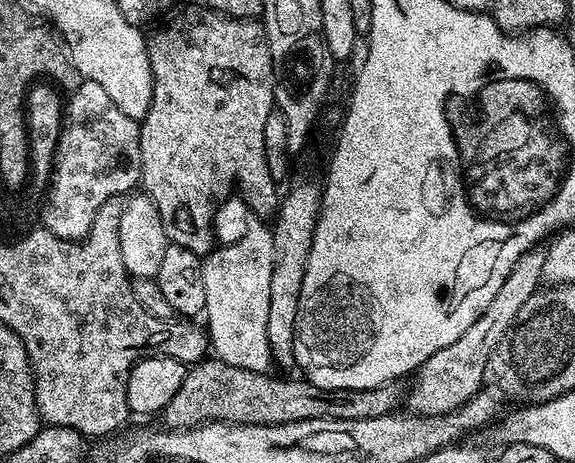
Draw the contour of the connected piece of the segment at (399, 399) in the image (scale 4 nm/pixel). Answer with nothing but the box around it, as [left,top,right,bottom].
[162,359,406,429]

